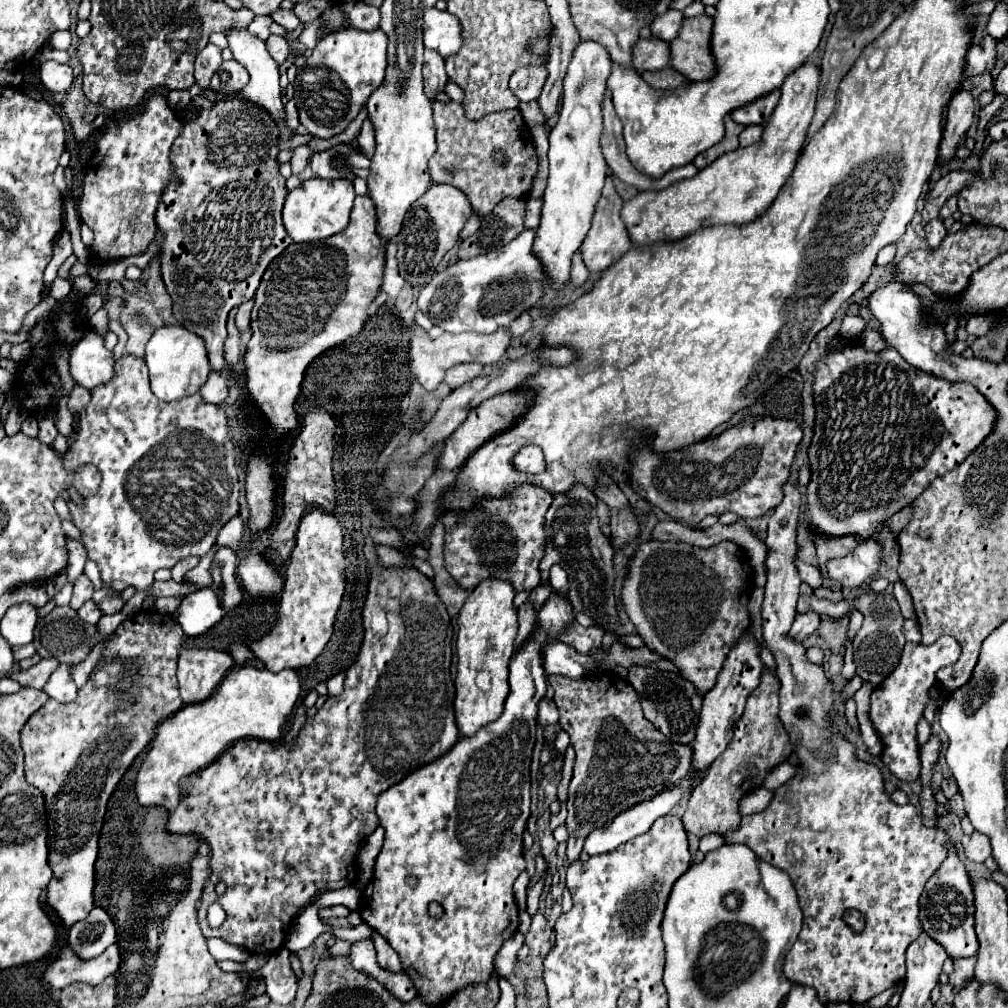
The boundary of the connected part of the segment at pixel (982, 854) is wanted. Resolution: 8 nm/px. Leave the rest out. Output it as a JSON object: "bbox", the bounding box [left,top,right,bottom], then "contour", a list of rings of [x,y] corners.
{"bbox":[962,831,992,863],"contour":[[[974,831],[972,835],[964,835],[962,837],[962,847],[964,847],[966,857],[970,861],[978,861],[978,863],[986,861],[990,857],[990,853],[992,853],[990,843],[988,843],[988,837],[984,837],[978,831]]]}

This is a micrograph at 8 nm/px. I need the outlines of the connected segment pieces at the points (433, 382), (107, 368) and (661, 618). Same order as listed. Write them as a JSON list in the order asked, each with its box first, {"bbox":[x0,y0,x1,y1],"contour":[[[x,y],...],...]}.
[{"bbox":[408,325,510,391],"contour":[[[412,325],[410,329],[410,339],[408,339],[408,365],[412,375],[416,377],[416,381],[426,389],[426,391],[434,391],[442,381],[444,381],[444,373],[458,365],[458,363],[480,363],[480,365],[494,365],[500,361],[500,357],[506,353],[510,345],[510,333],[508,329],[498,329],[496,333],[490,335],[480,335],[480,333],[442,333],[438,339],[430,339],[428,333],[418,327]]]},{"bbox":[70,331,114,389],"contour":[[[88,331],[88,335],[84,335],[84,339],[72,347],[70,375],[74,383],[84,389],[94,389],[114,377],[114,359],[104,347],[102,335]]]},{"bbox":[622,541,752,695],"contour":[[[646,541],[630,557],[628,575],[622,585],[622,603],[644,645],[670,659],[682,677],[706,695],[716,683],[716,675],[736,637],[750,623],[748,599],[752,589],[752,567],[744,549],[732,541],[712,547]]]}]

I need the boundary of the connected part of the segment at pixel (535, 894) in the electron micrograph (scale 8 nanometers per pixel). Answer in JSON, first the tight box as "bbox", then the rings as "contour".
{"bbox":[527,879,544,917],"contour":[[[544,879],[531,886],[527,893],[527,909],[528,914],[533,917],[539,908],[540,895],[544,889]]]}

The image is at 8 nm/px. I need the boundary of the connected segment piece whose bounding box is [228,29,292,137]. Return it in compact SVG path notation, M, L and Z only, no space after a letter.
M242 29L242 31L228 33L228 45L230 45L230 51L234 53L234 59L240 65L244 65L246 71L250 73L250 83L244 87L240 99L248 99L248 101L258 103L260 107L264 107L274 117L274 121L280 125L282 135L284 137L292 137L292 131L282 121L282 117L284 117L284 105L280 101L280 73L278 73L278 65L276 65L276 61L272 61L270 53L266 51L264 41L260 41L252 33L248 33L248 29Z

